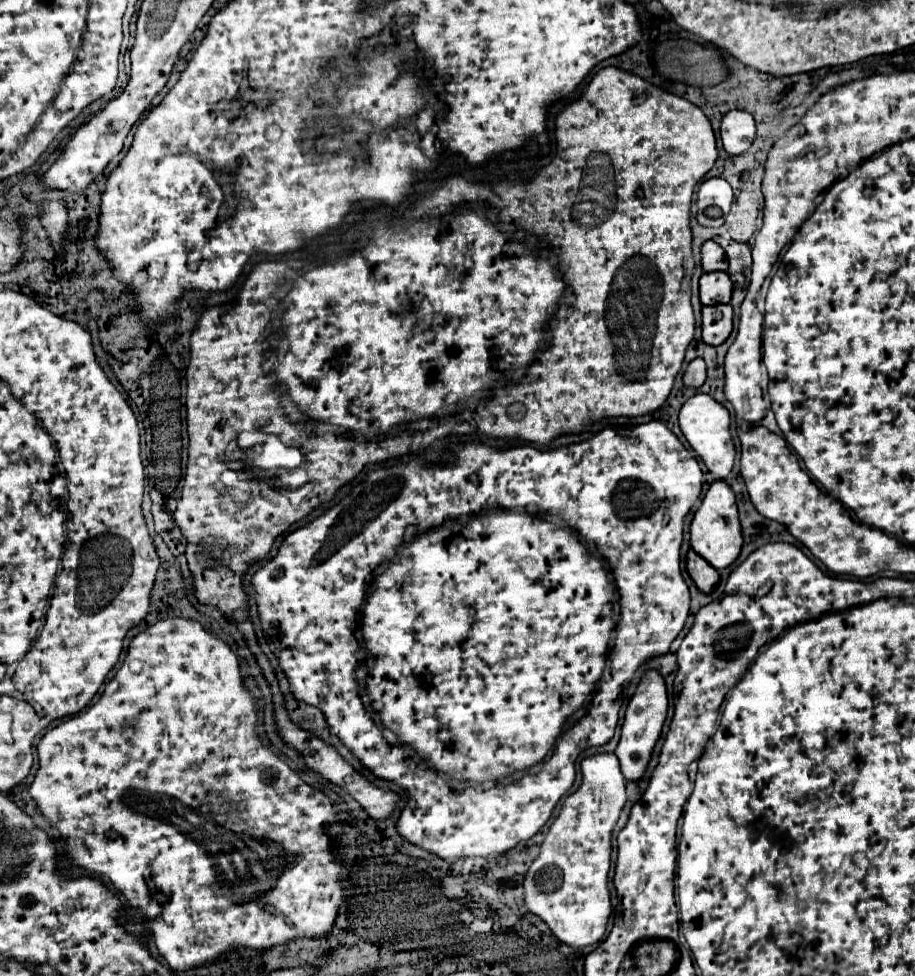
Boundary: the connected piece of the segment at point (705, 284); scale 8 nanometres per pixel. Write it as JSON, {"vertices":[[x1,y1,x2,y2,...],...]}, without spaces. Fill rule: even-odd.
{"vertices":[[714,271,704,273,700,277,700,301,702,305,718,305,718,303,730,303,732,295,732,281,728,273]]}

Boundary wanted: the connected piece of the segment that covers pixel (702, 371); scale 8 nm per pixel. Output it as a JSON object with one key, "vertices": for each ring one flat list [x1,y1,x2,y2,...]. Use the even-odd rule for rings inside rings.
{"vertices":[[704,359,690,361,688,367,686,367,686,373,684,373,682,381,690,389,700,389,704,385,704,381,706,381,706,365,704,365]]}

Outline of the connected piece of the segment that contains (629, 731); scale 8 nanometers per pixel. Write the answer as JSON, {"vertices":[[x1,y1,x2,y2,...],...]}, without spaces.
{"vertices":[[650,669,642,675,642,679,636,687,636,693,632,695,632,699,626,707,626,717,622,723,622,737,620,737,620,743,614,751,620,759,622,773,628,781,640,779,642,773,646,771,652,749,654,749,654,745,662,733,666,711,668,711,668,697,666,697,666,689,664,689,664,679,656,669]]}

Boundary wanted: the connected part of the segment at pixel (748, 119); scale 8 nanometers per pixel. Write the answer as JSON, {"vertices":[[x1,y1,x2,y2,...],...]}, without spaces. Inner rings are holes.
{"vertices":[[728,111,722,119,720,127,720,137,724,143,724,151,730,155,740,155,750,149,754,137,756,137,756,127,754,119,748,111]]}

